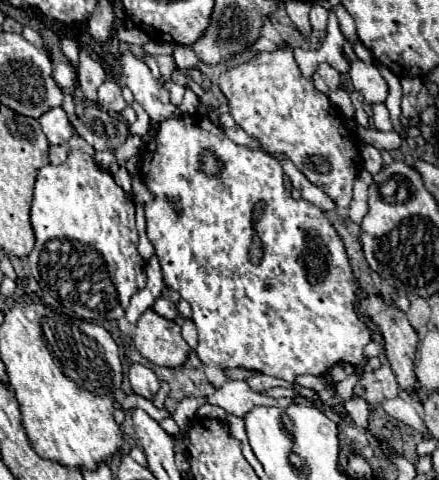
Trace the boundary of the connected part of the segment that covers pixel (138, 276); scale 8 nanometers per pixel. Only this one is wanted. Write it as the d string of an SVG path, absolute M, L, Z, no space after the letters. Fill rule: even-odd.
M73 150L63 164L47 164L37 172L31 204L31 226L35 232L35 248L27 256L31 272L35 262L41 280L59 294L61 304L83 320L99 322L123 318L131 296L145 286L145 260L137 252L139 234L135 228L133 200L121 186L115 184L107 170L97 166L93 156Z

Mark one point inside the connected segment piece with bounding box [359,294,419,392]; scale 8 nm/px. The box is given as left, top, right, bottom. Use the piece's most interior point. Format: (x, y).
(401, 340)

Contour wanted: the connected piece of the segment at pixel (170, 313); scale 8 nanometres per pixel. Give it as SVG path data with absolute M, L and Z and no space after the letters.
M161 296L161 298L155 300L153 310L155 310L159 316L167 318L167 320L175 320L175 318L177 318L177 308L175 308L175 304L173 304L169 298L165 298L165 296Z

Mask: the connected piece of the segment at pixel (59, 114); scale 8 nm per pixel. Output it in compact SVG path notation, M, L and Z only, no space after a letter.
M51 108L49 112L45 112L45 116L39 118L39 124L49 144L65 144L73 136L73 128L63 108Z

